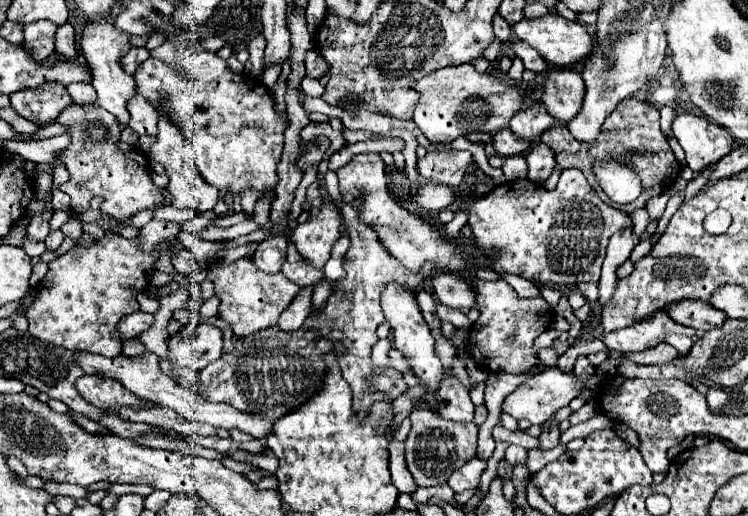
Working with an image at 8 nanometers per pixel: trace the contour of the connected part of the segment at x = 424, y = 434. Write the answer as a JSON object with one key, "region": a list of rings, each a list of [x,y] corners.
{"region":[[[428,406],[414,408],[410,412],[410,420],[412,420],[412,430],[404,442],[406,462],[418,486],[444,484],[456,468],[464,466],[466,460],[472,460],[476,456],[476,438],[478,438],[476,424],[456,424],[452,420],[438,416],[438,412],[434,412]]]}

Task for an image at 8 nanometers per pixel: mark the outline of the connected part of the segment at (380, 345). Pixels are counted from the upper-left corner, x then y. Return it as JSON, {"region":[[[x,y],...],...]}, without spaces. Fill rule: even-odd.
{"region":[[[384,338],[384,340],[378,340],[372,348],[372,366],[388,366],[390,364],[390,352],[392,348],[392,340],[390,338]]]}

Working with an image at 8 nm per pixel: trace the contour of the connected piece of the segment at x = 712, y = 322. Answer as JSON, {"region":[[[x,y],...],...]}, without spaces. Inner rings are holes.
{"region":[[[684,300],[680,304],[670,304],[666,310],[676,322],[690,326],[694,330],[700,330],[700,332],[722,328],[724,322],[728,320],[724,312],[718,312],[714,306],[704,304],[702,300]]]}

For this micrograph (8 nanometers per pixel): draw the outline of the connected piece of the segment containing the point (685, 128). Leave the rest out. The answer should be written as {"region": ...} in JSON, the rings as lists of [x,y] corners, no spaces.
{"region":[[[678,114],[672,122],[672,132],[686,152],[686,164],[694,172],[702,172],[716,164],[732,150],[732,136],[726,128],[720,128],[700,116]]]}

